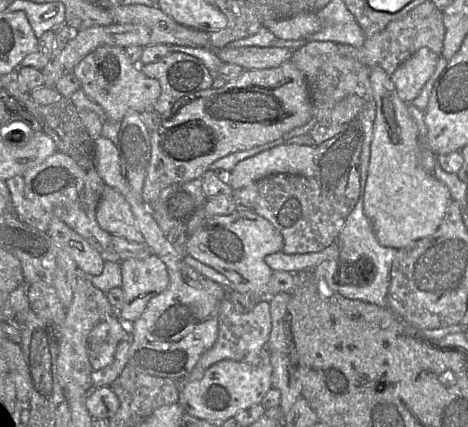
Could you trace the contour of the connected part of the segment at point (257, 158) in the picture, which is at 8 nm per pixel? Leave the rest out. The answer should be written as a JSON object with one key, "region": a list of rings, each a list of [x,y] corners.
{"region":[[[282,144],[248,157],[231,171],[230,185],[241,189],[254,181],[277,173],[314,177],[315,147],[300,144]]]}

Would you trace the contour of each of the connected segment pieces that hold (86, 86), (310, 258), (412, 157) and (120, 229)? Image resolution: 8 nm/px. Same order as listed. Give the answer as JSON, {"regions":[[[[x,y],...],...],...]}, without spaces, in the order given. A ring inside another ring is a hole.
{"regions":[[[[104,45],[98,47],[75,66],[73,73],[81,82],[81,88],[85,94],[105,110],[107,121],[121,122],[128,113],[142,113],[152,108],[161,94],[160,82],[157,79],[146,76],[140,66],[132,63],[128,58],[126,49],[119,46]]],[[[337,242],[319,252],[306,254],[286,254],[276,252],[265,257],[266,264],[273,271],[312,272],[316,266],[327,260],[339,260]]],[[[378,66],[370,68],[370,84],[376,116],[364,191],[364,213],[371,221],[379,243],[385,247],[400,249],[416,240],[432,235],[442,223],[452,198],[449,188],[420,165],[419,131],[407,110],[407,105],[399,98],[391,76]]],[[[106,185],[96,210],[96,219],[99,226],[112,236],[145,242],[127,198],[116,188]]]]}

